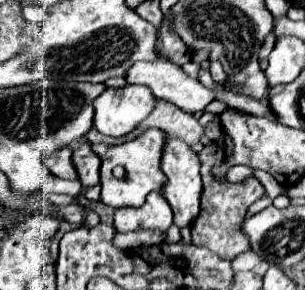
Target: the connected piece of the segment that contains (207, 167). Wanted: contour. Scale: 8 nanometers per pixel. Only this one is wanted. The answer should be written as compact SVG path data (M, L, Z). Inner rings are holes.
M207 144L201 152L201 176L203 176L203 194L201 194L201 212L195 218L193 226L191 226L191 240L197 246L205 246L209 250L213 250L215 254L219 254L221 258L229 258L233 260L235 256L239 256L241 252L249 250L249 238L245 238L245 234L241 234L239 226L247 214L247 208L265 196L265 188L261 186L261 182L257 178L247 178L239 184L231 184L231 182L217 182L211 174L211 168L217 166L217 162L223 162L223 148L217 144Z

